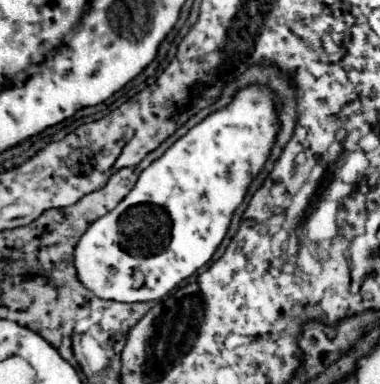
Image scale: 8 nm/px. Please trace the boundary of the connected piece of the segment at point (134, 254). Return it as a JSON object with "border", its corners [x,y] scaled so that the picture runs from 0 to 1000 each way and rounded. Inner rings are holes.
{"border":[[[658,216],[647,232],[616,242],[605,273],[558,294],[474,357],[421,414],[368,451],[353,492],[311,529],[311,539],[263,565],[216,612],[195,659],[211,732],[263,779],[321,789],[411,784],[537,695],[584,633],[611,560],[642,523],[658,477],[711,409],[737,341],[737,294],[742,273],[726,242],[689,216]]]}

